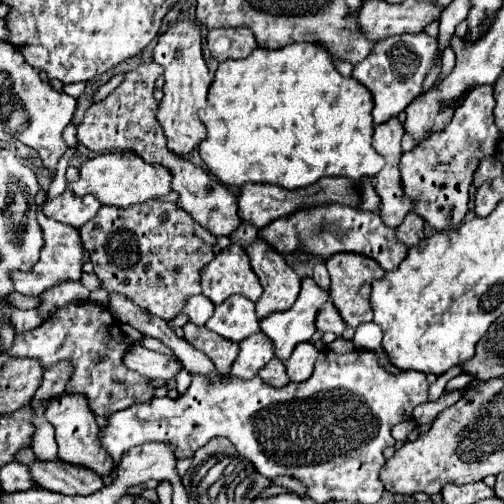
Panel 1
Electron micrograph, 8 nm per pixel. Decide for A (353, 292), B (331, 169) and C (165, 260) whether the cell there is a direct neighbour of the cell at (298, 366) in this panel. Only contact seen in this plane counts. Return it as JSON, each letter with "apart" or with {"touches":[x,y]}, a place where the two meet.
{"A":"apart","B":"apart","C":"apart"}

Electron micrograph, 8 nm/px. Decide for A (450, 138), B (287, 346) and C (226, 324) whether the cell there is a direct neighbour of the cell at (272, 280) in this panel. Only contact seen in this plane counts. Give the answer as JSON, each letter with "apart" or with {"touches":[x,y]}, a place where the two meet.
{"A":"apart","B":{"touches":[289,307]},"C":{"touches":[255,311]}}

